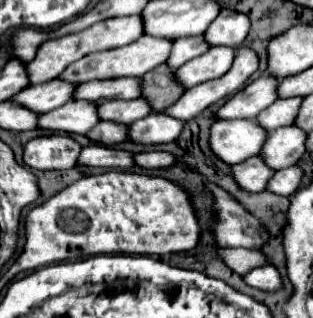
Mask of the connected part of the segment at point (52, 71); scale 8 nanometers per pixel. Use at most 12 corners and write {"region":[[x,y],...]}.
{"region":[[140,16],[96,22],[46,40],[26,64],[30,86],[58,78],[84,54],[132,44]]}

